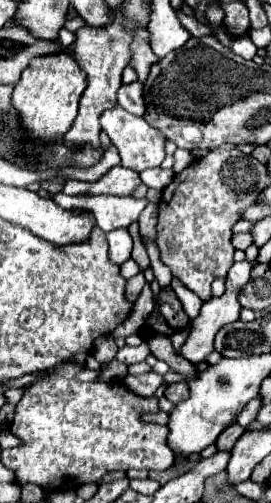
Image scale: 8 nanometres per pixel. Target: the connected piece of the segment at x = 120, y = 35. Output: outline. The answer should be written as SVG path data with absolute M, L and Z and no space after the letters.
M114 19L108 27L82 27L76 31L76 43L74 43L74 55L80 63L80 67L88 75L88 87L82 93L80 99L80 111L78 117L72 123L72 129L64 135L64 143L74 149L76 145L90 143L92 147L100 147L100 115L116 105L116 93L122 83L122 71L126 67L126 59L130 57L130 35L118 27L118 19Z

